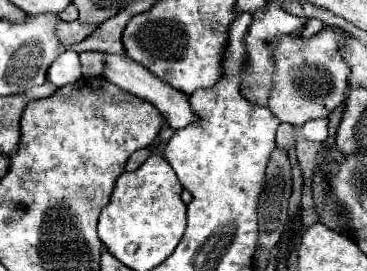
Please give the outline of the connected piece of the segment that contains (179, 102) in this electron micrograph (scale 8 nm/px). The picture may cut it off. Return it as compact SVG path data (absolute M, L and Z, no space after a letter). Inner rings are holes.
M113 53L105 55L103 77L105 77L107 81L115 83L117 87L121 87L123 91L129 91L129 93L133 93L133 95L137 95L137 97L141 97L141 99L151 101L151 103L161 111L161 115L167 119L167 123L169 123L173 129L181 129L181 127L193 123L193 119L195 119L195 115L193 115L191 109L189 109L189 101L187 101L187 95L185 95L185 93L181 93L181 91L173 89L171 85L163 83L161 79L157 79L155 75L151 75L143 65L137 65L137 63L135 63L133 59L129 59L127 55L113 55Z

